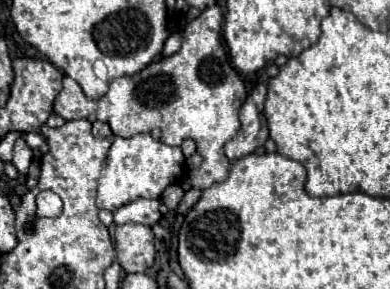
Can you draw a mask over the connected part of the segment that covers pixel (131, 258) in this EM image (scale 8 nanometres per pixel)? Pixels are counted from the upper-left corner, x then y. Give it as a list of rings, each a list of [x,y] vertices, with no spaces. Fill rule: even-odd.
[[[143,224],[117,226],[115,252],[125,272],[145,272],[155,262],[153,230]]]

